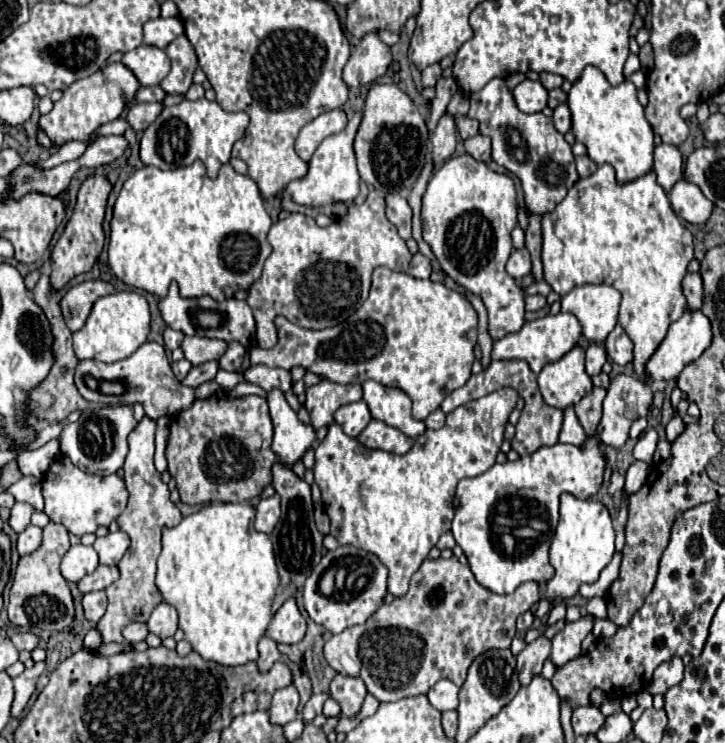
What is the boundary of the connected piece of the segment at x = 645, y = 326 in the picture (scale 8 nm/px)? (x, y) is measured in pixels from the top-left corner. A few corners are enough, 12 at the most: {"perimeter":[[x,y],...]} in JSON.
{"perimeter":[[648,173],[578,179],[542,217],[544,281],[622,293],[634,371],[686,311],[690,231]]}

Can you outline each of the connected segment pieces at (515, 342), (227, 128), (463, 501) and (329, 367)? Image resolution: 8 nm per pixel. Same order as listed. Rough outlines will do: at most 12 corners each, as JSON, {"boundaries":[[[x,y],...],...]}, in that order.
{"boundaries":[[[570,313],[524,323],[494,341],[492,359],[522,359],[538,375],[572,351]],[[204,97],[166,107],[140,139],[164,171],[228,163],[248,115]],[[600,441],[556,443],[456,487],[480,585],[552,577],[560,497],[588,499]],[[374,269],[344,323],[276,317],[254,365],[400,387],[422,421],[470,379],[478,315]]]}

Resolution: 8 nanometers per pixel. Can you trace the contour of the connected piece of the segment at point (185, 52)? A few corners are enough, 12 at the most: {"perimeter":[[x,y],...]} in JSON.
{"perimeter":[[186,37],[166,47],[172,69],[160,83],[166,93],[186,93],[198,57]]}

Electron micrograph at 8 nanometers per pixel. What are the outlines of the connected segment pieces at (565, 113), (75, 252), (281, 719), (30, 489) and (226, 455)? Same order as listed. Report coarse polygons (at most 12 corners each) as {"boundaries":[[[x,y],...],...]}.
{"boundaries":[[[566,103],[554,109],[552,121],[560,133],[572,129]],[[90,175],[50,257],[54,291],[88,273],[104,247],[112,185]],[[294,685],[278,689],[270,705],[270,721],[286,725],[298,717]],[[22,477],[8,491],[16,501],[44,509],[40,481]],[[196,399],[170,419],[180,501],[242,503],[272,483],[268,401]]]}

